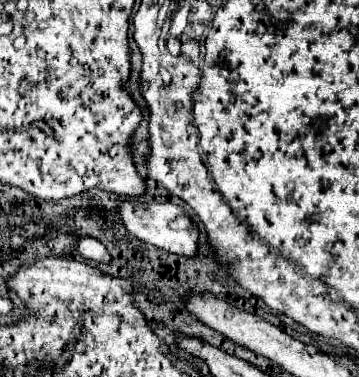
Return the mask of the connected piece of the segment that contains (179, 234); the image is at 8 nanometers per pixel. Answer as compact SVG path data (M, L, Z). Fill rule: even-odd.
M120 201L118 207L118 217L122 221L122 225L128 229L130 235L138 237L144 243L152 243L160 249L166 249L170 253L178 253L178 255L186 255L186 257L194 257L198 247L198 227L190 221L190 217L186 215L186 211L174 203L146 203L146 215L138 215L134 203L130 201ZM184 217L184 229L176 229L176 219Z

